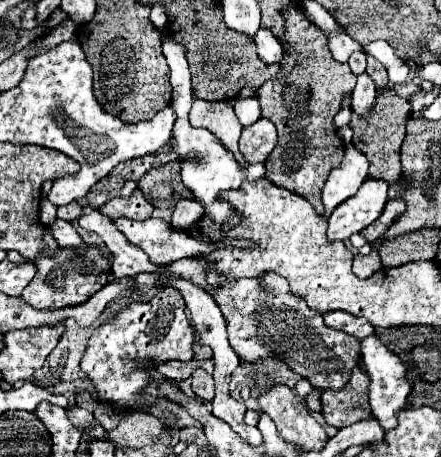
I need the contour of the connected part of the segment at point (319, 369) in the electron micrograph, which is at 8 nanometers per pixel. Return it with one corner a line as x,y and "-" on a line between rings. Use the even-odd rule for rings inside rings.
185,258
167,266
169,274
183,276
193,284
209,292
219,304
229,332
229,344
239,358
247,362
265,362
269,358
281,358
289,368
299,372
319,390
341,390
349,382
351,370
361,364
361,340
343,332
329,328
323,322
323,316
313,312
303,298
291,294
289,284
269,272
265,278
241,278
241,280
223,280
221,286
209,286
205,280
209,264
205,260

